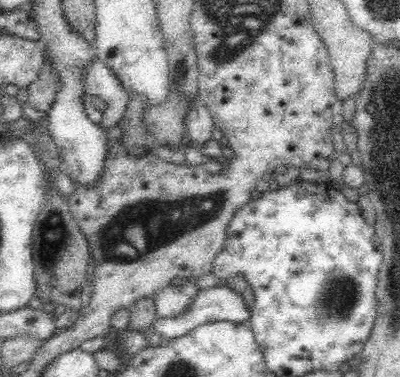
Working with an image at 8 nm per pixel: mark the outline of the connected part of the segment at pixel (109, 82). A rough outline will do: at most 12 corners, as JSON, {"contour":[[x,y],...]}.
{"contour":[[92,61],[83,74],[85,94],[105,100],[100,124],[118,125],[129,93],[111,68]]}

